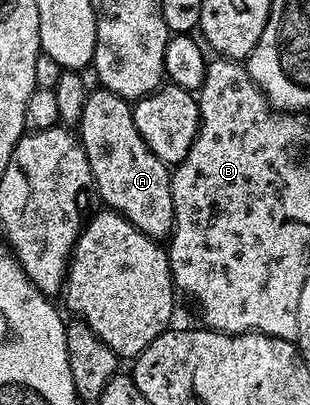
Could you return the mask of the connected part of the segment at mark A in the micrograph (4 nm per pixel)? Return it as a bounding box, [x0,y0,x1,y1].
[78,86,174,242]

